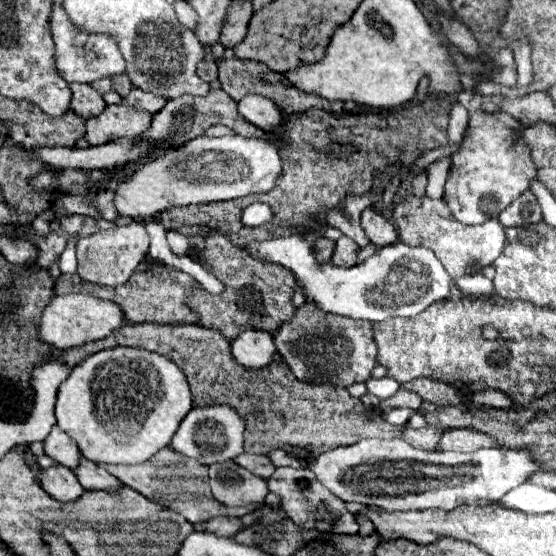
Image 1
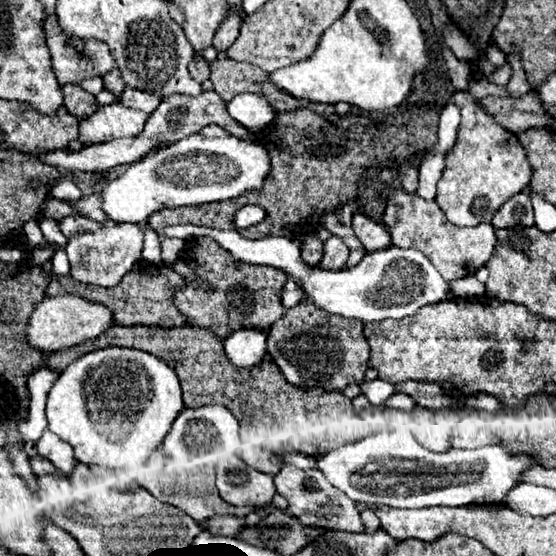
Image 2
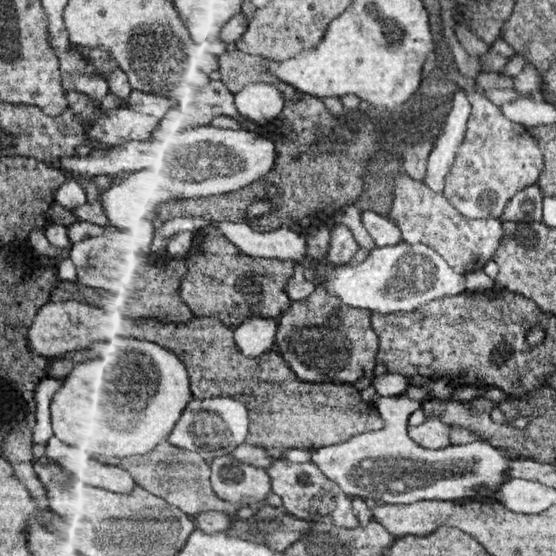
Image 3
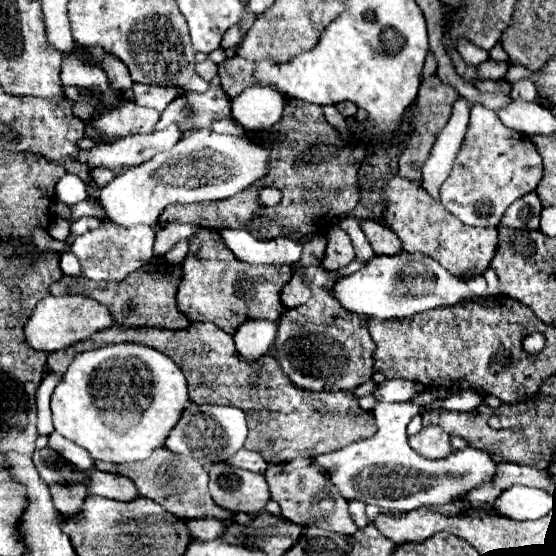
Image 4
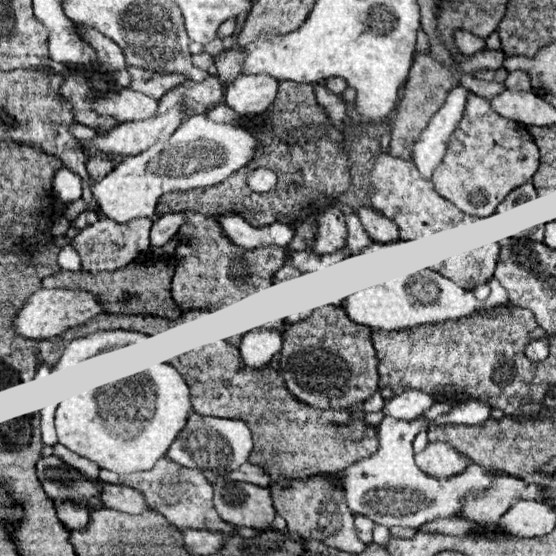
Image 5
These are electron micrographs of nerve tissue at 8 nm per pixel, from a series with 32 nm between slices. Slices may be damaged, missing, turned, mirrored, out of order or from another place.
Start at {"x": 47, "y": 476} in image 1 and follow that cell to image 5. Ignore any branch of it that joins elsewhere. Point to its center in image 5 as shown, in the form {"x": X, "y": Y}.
{"x": 76, "y": 518}

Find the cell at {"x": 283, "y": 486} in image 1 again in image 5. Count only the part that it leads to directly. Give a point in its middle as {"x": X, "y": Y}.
{"x": 316, "y": 509}

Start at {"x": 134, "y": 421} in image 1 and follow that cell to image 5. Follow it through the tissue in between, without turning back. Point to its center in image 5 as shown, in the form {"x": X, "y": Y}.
{"x": 123, "y": 412}

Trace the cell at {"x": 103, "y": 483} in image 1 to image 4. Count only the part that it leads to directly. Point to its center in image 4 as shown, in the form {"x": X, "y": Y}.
{"x": 113, "y": 487}

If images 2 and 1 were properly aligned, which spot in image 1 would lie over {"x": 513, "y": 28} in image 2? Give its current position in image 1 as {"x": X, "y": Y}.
{"x": 521, "y": 27}

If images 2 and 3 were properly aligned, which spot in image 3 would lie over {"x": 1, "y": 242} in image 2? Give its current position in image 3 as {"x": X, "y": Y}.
{"x": 7, "y": 247}

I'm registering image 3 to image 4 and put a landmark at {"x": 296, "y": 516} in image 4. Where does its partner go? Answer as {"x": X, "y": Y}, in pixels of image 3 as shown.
{"x": 298, "y": 510}

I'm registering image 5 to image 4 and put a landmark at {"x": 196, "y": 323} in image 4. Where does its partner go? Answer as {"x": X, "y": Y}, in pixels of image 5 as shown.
{"x": 191, "y": 311}

